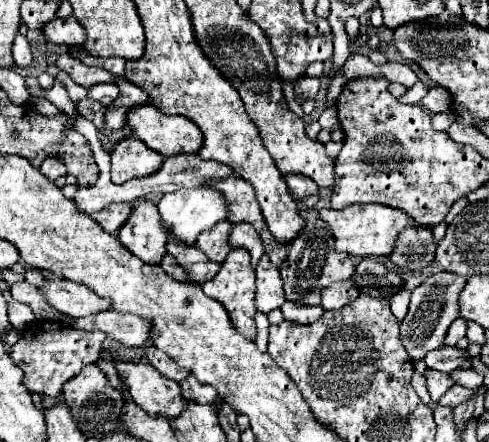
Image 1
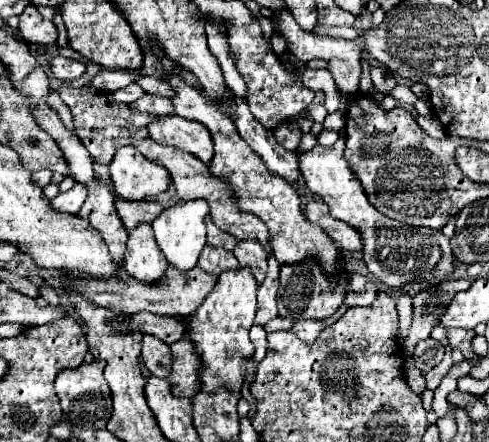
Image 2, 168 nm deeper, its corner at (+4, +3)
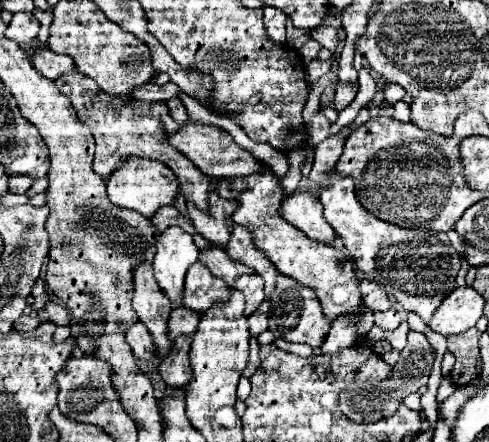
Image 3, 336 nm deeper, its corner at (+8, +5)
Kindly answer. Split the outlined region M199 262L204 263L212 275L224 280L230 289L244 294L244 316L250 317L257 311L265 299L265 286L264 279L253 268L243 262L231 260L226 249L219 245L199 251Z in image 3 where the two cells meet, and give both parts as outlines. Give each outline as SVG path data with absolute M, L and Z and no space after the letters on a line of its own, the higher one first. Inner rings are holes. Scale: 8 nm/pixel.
M212 245L199 251L199 262L204 263L212 275L224 280L230 288L240 276L255 273L253 268L243 264L243 262L231 260L226 249L219 247L219 245Z
M258 273L243 275L234 281L230 289L242 292L245 297L244 316L250 317L260 307L265 299L264 288L264 279Z

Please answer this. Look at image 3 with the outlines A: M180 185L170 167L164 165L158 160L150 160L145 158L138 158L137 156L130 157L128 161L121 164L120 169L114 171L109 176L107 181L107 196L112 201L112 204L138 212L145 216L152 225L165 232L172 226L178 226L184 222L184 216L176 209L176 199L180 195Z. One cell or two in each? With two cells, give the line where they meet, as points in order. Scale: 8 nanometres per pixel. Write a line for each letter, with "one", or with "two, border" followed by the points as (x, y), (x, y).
A: two, border (172, 206), (162, 205), (148, 218)

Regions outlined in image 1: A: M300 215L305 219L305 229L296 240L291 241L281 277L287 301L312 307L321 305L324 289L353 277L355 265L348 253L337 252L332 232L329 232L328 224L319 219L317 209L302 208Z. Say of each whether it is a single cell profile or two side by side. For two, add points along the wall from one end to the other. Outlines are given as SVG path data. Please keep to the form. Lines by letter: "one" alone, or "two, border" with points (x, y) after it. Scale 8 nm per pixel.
A: one

